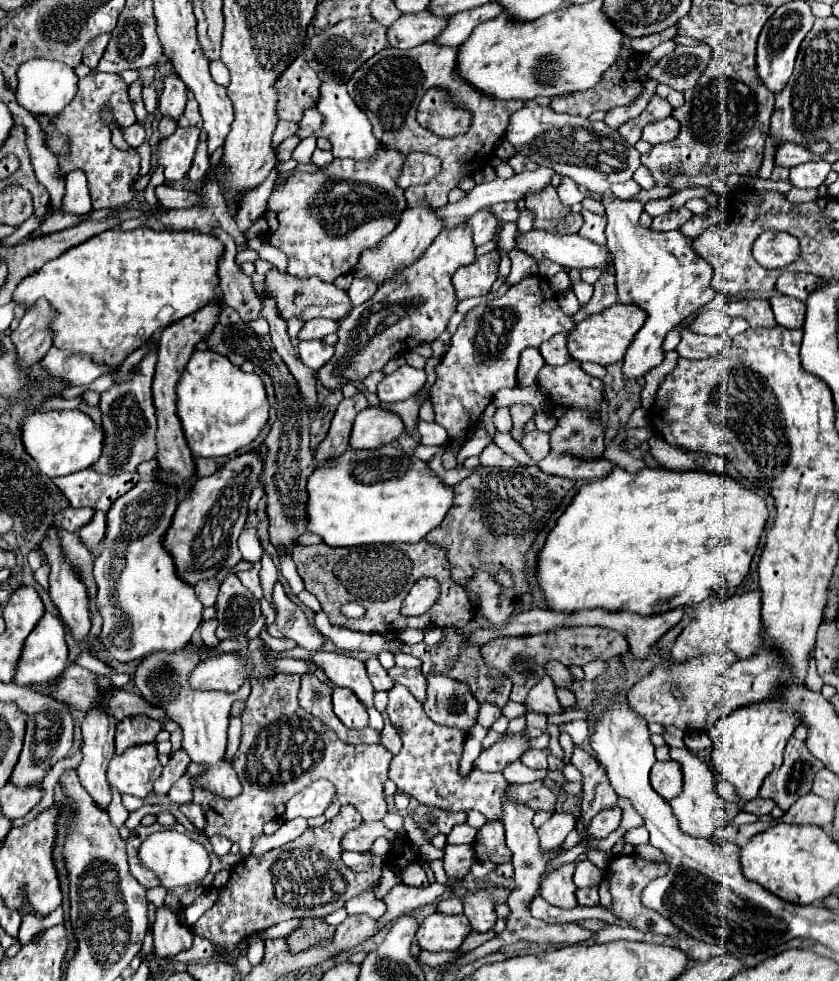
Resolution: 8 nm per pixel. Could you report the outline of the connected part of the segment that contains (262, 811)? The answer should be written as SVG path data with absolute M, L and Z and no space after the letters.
M277 674L265 680L265 692L257 696L257 684L261 680L251 680L251 694L247 698L243 720L241 746L233 758L233 768L237 770L239 782L243 786L241 796L223 798L207 792L205 788L191 784L193 802L201 806L205 814L205 834L221 834L239 845L242 857L251 854L253 840L263 834L263 824L279 818L285 812L285 804L301 788L315 780L329 780L337 788L332 802L325 810L327 820L335 817L343 804L351 804L359 810L365 822L381 820L387 812L383 798L383 784L387 780L387 770L393 754L381 744L345 744L337 734L317 720L313 714L301 710L297 704L301 674Z

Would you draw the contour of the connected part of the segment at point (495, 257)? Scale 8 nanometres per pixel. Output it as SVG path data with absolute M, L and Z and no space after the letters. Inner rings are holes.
M497 252L479 256L475 258L473 264L459 268L457 274L451 278L457 300L489 294L493 282L497 280L497 272L499 272L499 254Z

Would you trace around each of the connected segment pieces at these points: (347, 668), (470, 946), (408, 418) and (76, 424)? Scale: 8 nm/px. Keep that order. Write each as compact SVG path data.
M319 650L315 654L311 654L311 658L315 662L319 662L325 668L327 678L335 684L335 686L345 686L349 688L365 708L373 706L373 684L367 678L365 672L365 664L353 656L347 654L339 654L339 652L325 652Z
M489 930L485 933L471 931L460 946L460 950L463 950L463 952L474 950L475 948L489 941L495 935L494 930Z
M415 394L415 396L411 396L405 402L391 402L391 404L383 404L381 402L381 408L387 410L387 412L393 412L397 416L401 416L401 420L407 426L407 432L411 432L411 430L417 428L417 416L419 416L419 408L421 408L419 400L421 400L421 396Z
M51 410L27 414L21 420L21 442L25 452L37 462L39 470L49 478L57 478L89 468L101 456L103 432L101 426L79 410Z

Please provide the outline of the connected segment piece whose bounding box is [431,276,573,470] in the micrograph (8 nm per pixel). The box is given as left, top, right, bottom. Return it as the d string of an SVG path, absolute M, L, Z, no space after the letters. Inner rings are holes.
M527 276L511 286L501 298L479 304L469 310L459 330L451 338L449 350L437 366L437 380L431 388L435 408L435 422L449 432L451 451L445 451L442 465L445 469L457 466L457 455L466 440L467 428L475 426L485 406L491 402L499 388L513 388L517 384L517 362L521 350L539 346L557 332L569 332L573 318L557 310L557 294L543 276Z

